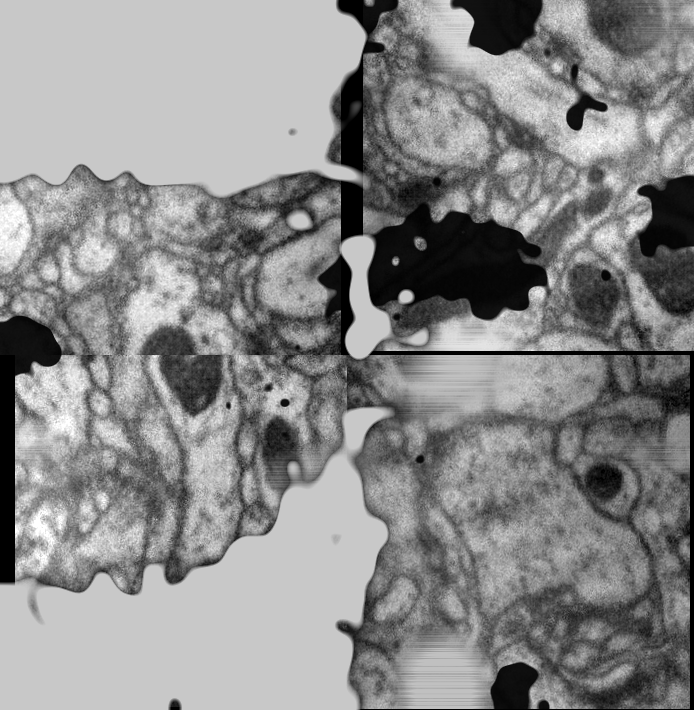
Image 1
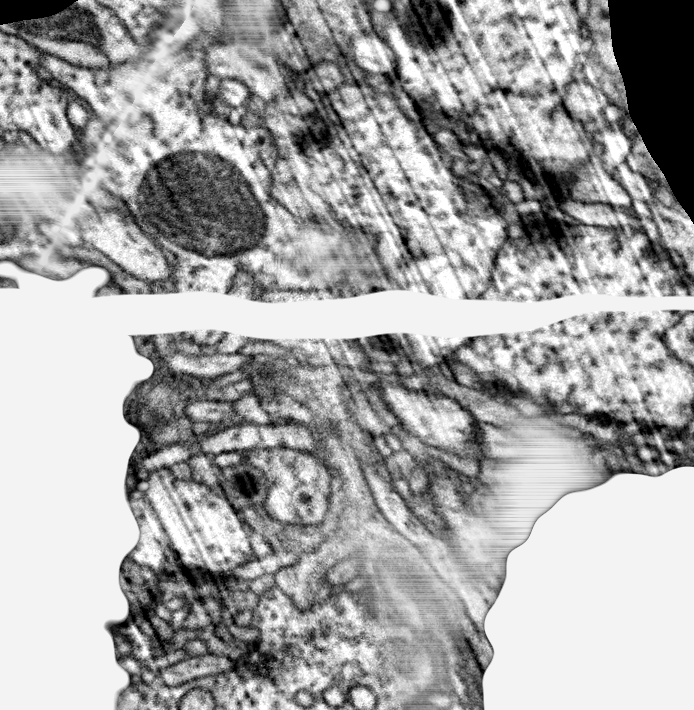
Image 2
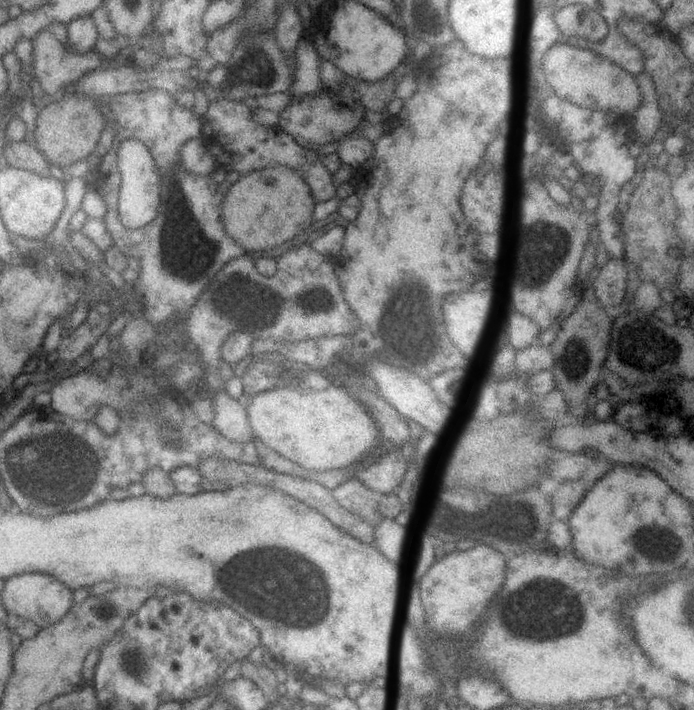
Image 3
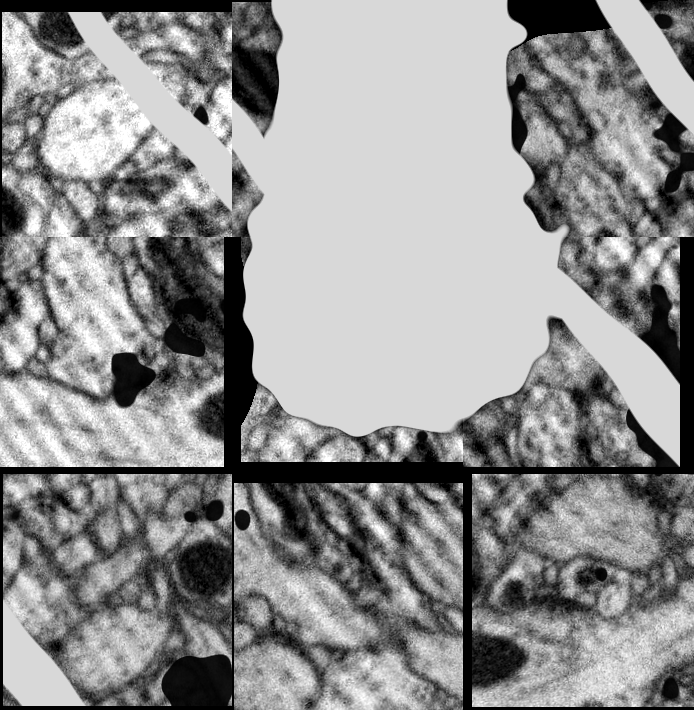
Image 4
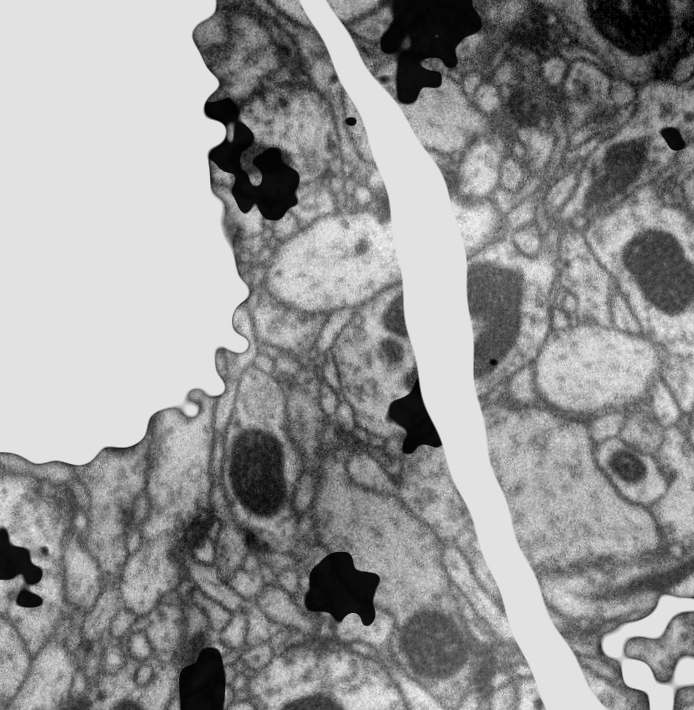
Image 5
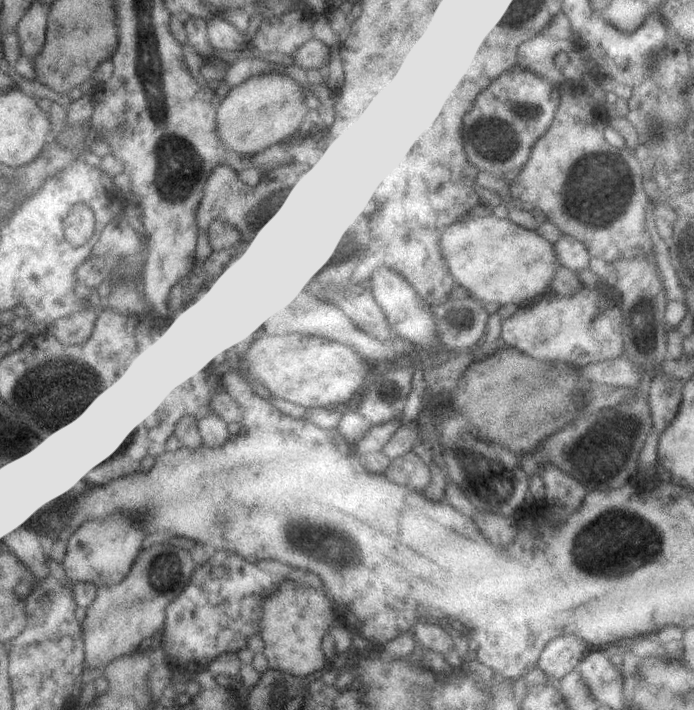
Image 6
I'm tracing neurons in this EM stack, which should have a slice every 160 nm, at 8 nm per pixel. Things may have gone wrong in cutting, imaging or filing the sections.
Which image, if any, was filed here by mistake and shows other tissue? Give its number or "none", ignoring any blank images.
2

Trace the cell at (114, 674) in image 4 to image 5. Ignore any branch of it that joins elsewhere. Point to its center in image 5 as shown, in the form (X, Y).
(586, 370)

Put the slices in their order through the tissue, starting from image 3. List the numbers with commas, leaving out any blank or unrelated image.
3, 6, 4, 1, 5

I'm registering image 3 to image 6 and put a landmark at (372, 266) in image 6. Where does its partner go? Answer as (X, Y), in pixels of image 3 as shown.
(344, 319)

